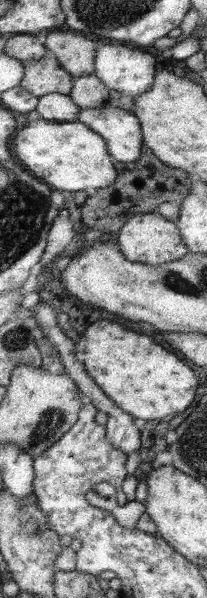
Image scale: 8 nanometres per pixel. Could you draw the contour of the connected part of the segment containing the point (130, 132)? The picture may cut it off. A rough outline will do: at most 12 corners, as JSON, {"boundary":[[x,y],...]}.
{"boundary":[[108,104],[78,120],[104,136],[118,161],[140,159],[143,128],[133,111]]}

